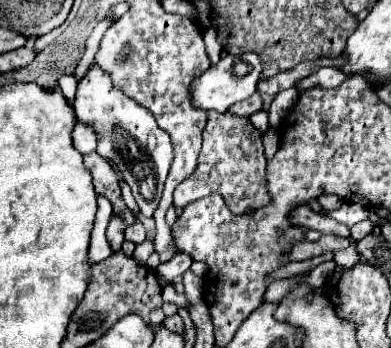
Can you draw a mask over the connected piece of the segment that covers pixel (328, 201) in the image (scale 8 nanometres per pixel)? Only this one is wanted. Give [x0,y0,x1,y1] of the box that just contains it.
[318,194,342,212]

